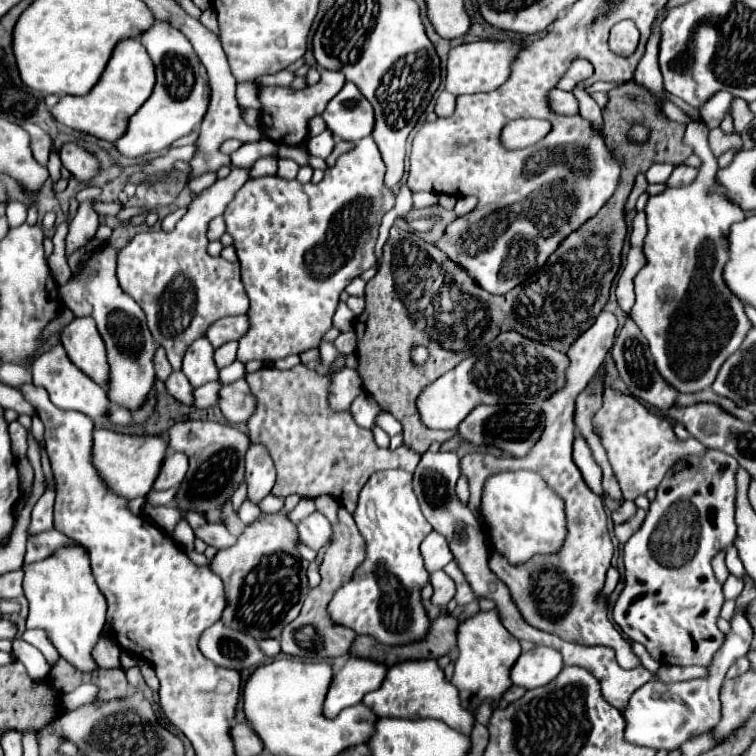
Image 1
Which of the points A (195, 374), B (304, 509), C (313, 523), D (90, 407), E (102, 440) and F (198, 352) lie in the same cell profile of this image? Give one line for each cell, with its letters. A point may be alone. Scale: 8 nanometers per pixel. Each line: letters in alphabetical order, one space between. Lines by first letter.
A F
B
C
D
E

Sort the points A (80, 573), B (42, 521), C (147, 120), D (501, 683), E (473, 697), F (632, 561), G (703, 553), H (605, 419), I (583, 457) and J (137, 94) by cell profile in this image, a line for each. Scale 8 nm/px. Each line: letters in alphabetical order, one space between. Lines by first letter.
A
B
C
D E
F G
H
I
J

